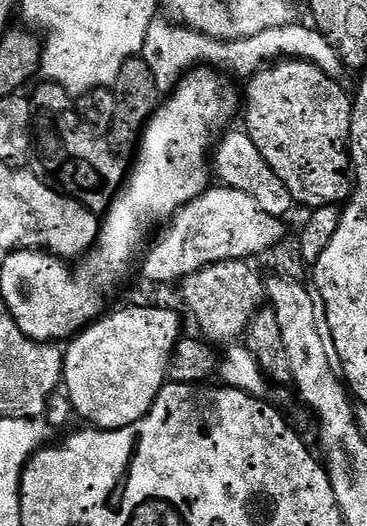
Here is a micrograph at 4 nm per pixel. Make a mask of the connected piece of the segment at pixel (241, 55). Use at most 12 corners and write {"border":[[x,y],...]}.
{"border":[[157,16],[140,58],[162,96],[194,65],[251,78],[308,60],[335,80],[342,58],[317,28],[274,26],[241,40]]}

